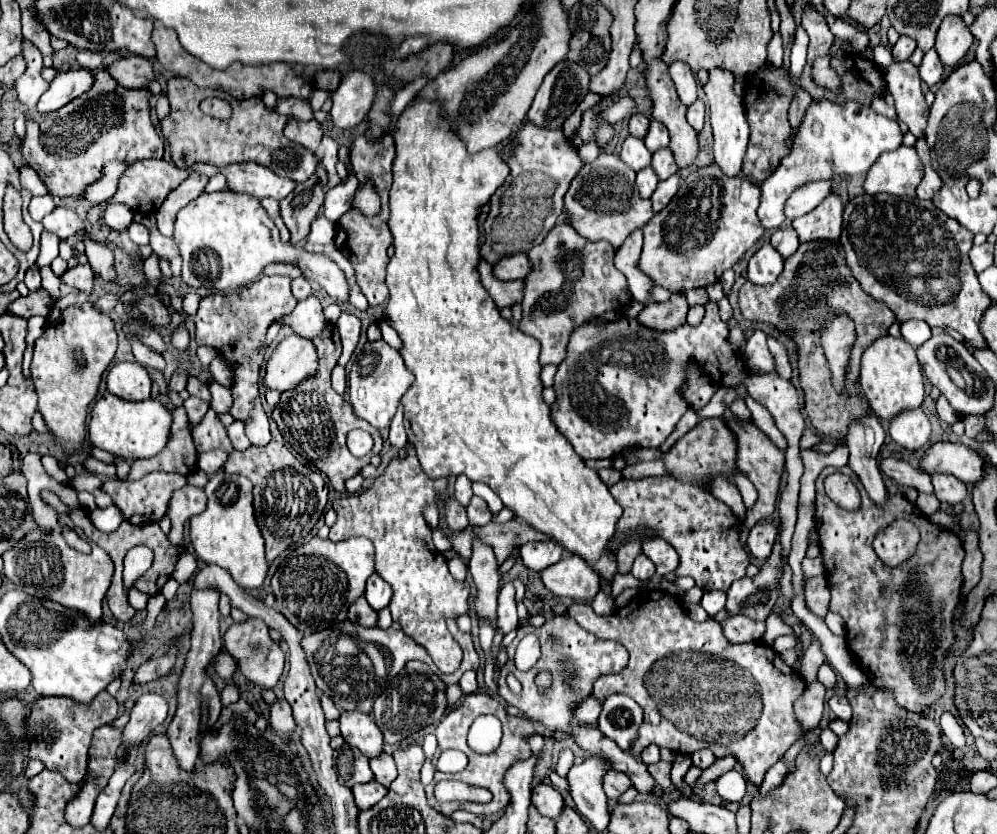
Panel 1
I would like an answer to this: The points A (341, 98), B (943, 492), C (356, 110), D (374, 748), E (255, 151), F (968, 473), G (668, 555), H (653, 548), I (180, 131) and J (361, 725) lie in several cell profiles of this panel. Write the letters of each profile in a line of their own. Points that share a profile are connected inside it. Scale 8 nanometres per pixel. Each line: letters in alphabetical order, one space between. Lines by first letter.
A C
B
D J
E I
F
G H

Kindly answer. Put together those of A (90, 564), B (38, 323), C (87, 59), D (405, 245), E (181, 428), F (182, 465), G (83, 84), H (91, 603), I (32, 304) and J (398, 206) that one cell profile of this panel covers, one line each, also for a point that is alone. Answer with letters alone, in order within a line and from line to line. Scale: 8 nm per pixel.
A H
B
C
D J
E F
G
I

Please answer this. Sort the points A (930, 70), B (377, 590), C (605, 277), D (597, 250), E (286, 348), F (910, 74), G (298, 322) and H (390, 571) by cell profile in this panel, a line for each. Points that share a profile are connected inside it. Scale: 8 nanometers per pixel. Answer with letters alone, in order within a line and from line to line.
A
B
C D
E
F
G
H

